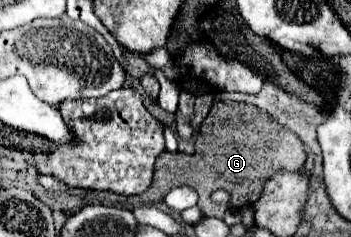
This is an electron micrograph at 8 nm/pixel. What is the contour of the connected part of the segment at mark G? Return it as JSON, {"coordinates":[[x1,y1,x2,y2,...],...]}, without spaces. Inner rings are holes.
{"coordinates":[[218,101,212,105,208,117,202,121,200,135,196,141,196,153,186,155,186,153,166,153,162,151,156,159,156,169,154,169,154,183,150,189,146,189,142,195,134,197,122,197,112,191,86,191,82,197,84,205,88,203,102,203,108,201,112,205,138,205,138,203,158,203,162,201,170,189,188,185,192,187,200,201,198,205,202,207,202,213,206,217,224,217,226,207,224,205,214,205,210,201,210,193,216,189,224,189,232,195,232,205,234,207,246,207,252,205,260,193,268,177,278,171,296,171,304,165,306,161,306,151,304,143,300,137,274,121,266,111,248,105,248,103,238,103,238,101]]}

